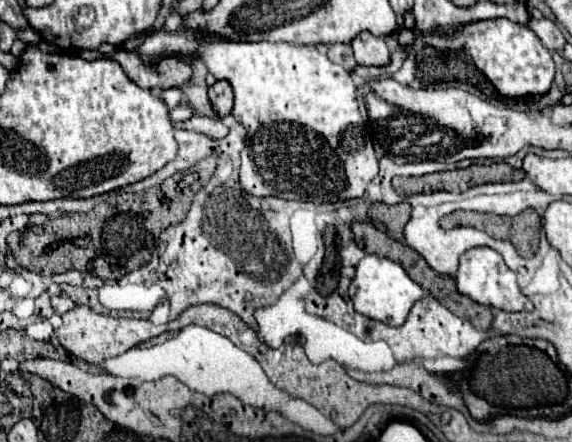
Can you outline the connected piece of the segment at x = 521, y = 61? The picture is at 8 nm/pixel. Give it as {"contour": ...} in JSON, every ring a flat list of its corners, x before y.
{"contour":[[507,18,481,20,469,24,455,38,441,38,431,34,421,34,423,42,433,48,451,48,465,50,473,64,493,82,493,86,503,96,527,96,527,94,545,94,551,88,555,76,555,64,551,52,541,44,541,40,525,26,511,22]]}

